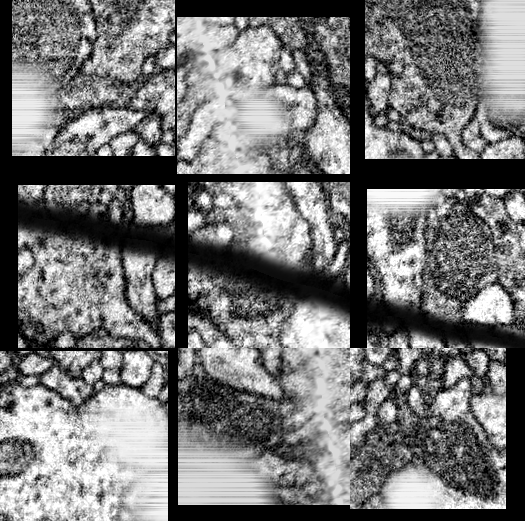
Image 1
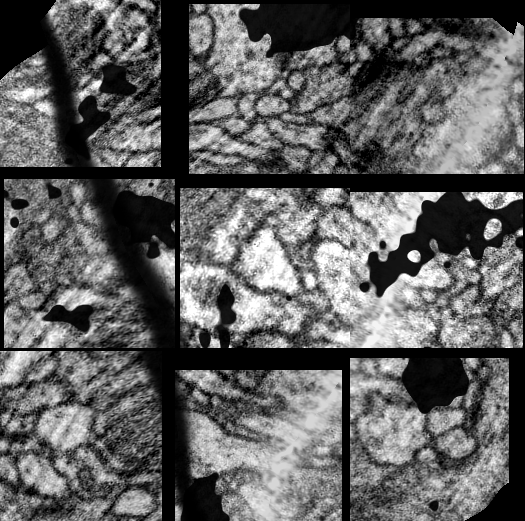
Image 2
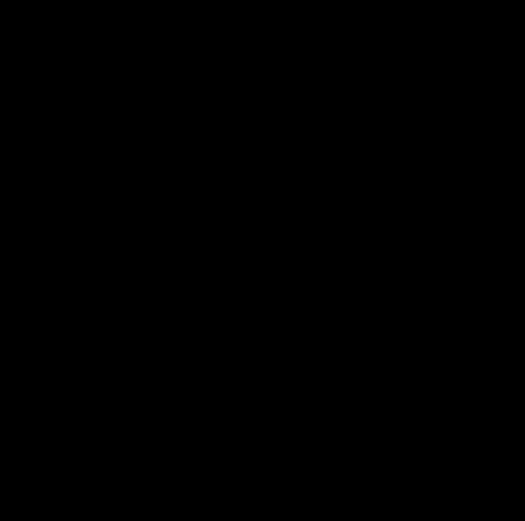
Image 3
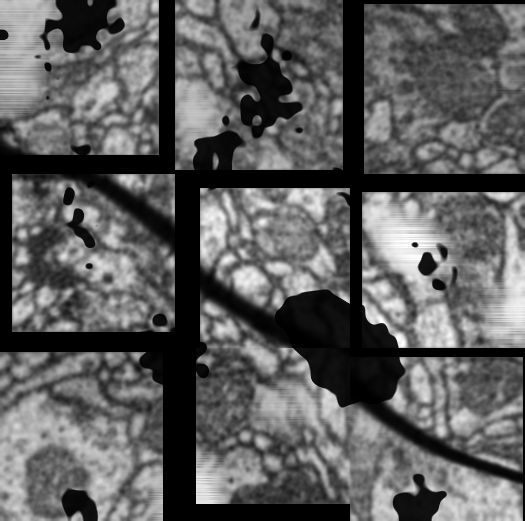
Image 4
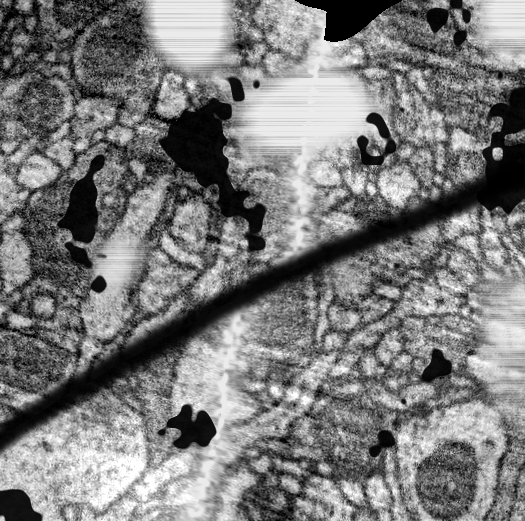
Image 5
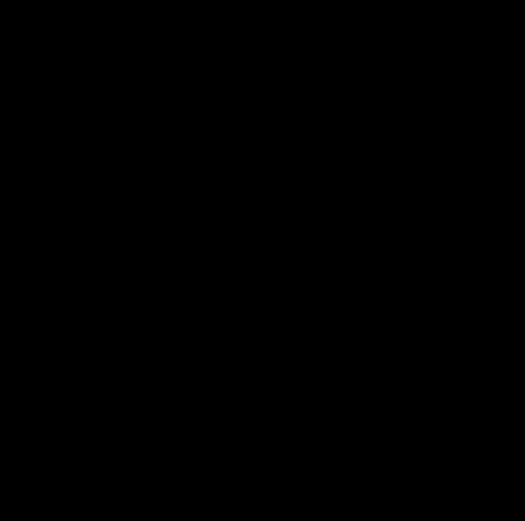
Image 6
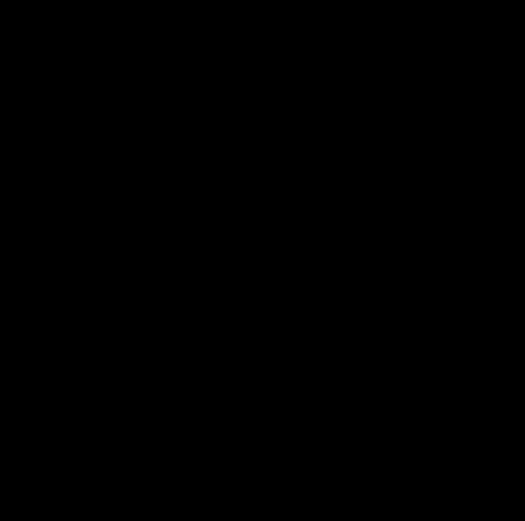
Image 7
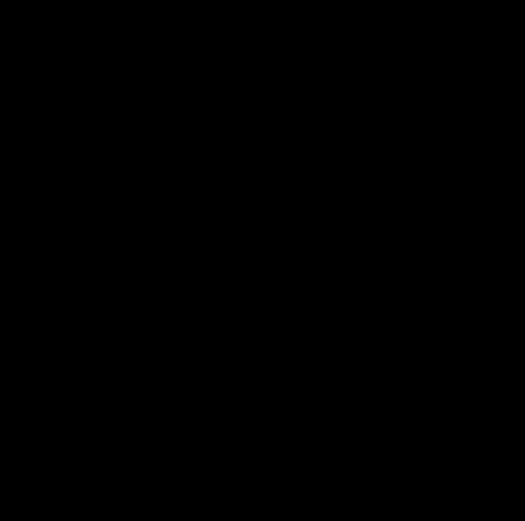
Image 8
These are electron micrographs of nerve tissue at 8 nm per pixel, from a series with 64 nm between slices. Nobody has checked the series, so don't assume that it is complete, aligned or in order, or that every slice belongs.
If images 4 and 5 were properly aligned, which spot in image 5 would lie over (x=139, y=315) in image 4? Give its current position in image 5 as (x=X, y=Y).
(x=410, y=340)

